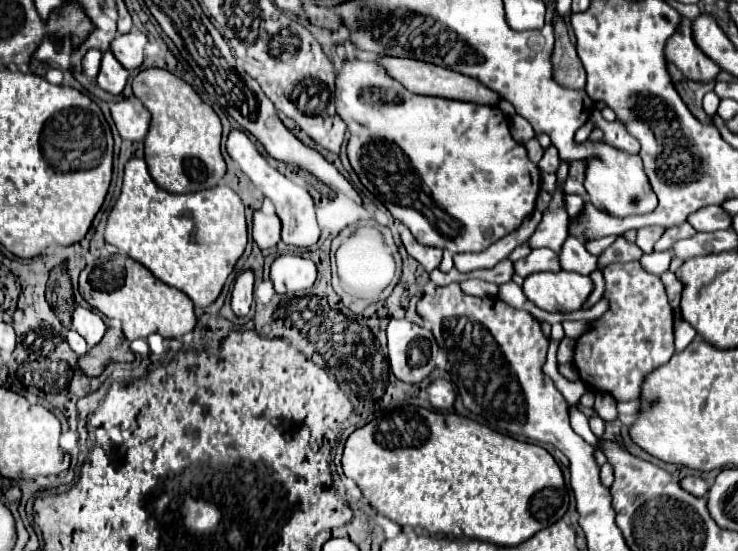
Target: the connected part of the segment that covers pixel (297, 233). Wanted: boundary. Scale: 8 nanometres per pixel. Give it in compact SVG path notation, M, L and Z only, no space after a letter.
M239 128L231 130L231 134L227 138L227 152L239 164L243 174L247 174L249 180L265 194L265 198L269 198L273 202L275 212L277 212L277 216L283 224L281 240L287 246L295 246L295 248L315 246L317 240L319 240L319 226L317 226L317 220L315 220L315 204L313 204L311 194L305 188L291 182L287 176L283 176L277 168L273 168L271 162L265 156L261 156L257 146L249 140L249 136L243 130L239 130Z

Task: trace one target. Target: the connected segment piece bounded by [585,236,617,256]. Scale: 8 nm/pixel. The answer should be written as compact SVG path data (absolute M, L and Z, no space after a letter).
M605 236L605 238L599 238L599 240L591 240L587 242L587 250L593 254L593 256L599 256L605 248L609 248L613 242L617 240L617 236Z

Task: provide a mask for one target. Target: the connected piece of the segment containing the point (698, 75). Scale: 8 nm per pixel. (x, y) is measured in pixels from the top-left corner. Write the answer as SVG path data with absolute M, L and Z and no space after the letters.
M681 18L675 34L665 44L667 62L675 64L685 78L701 84L709 84L721 72L717 64L713 64L693 42L691 38L691 20Z

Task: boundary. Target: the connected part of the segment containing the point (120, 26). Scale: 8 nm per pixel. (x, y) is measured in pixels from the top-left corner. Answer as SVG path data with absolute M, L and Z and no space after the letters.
M123 2L123 6L119 8L119 22L117 22L117 32L119 34L127 34L129 30L131 30L131 14L129 14L129 10L127 10L127 6L125 6L125 2Z

